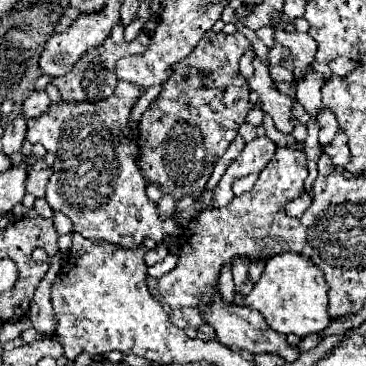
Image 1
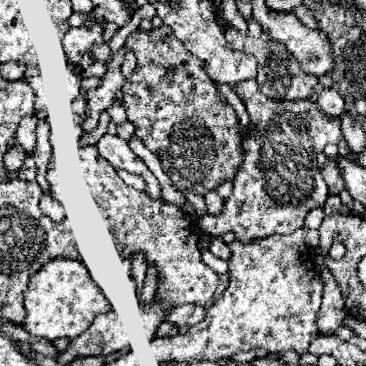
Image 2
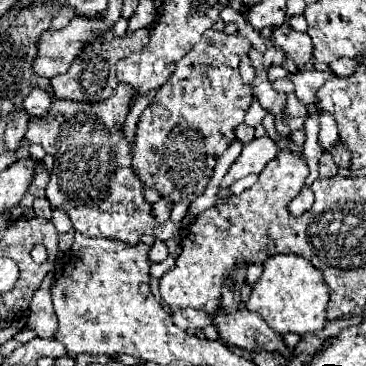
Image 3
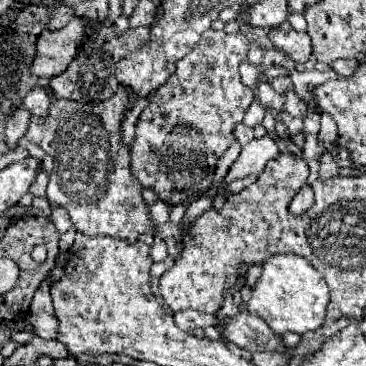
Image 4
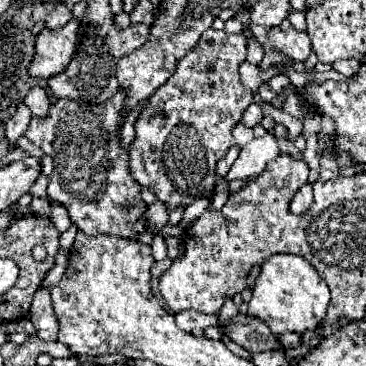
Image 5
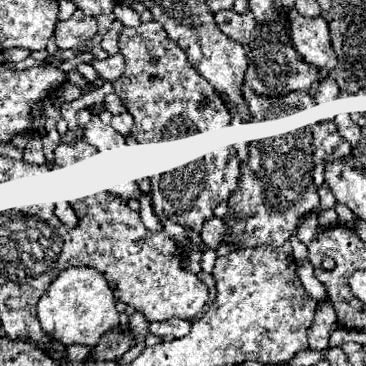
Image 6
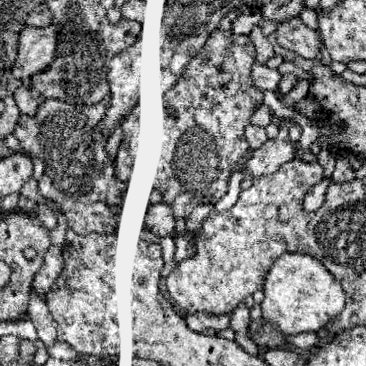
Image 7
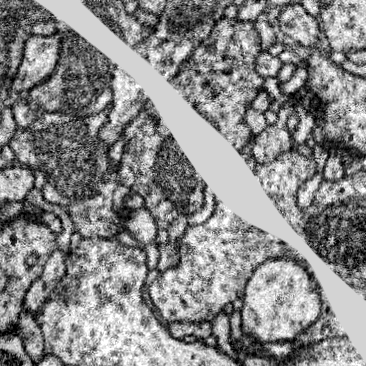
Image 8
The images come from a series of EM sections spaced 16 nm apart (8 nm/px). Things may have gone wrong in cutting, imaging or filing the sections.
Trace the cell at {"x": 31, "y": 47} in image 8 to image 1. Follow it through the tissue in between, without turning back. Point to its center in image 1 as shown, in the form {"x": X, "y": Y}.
{"x": 63, "y": 50}

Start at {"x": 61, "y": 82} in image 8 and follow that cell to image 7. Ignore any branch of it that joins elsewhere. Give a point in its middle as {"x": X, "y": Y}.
{"x": 79, "y": 77}

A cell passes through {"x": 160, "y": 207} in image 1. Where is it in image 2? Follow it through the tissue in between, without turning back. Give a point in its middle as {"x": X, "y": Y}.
{"x": 215, "y": 205}

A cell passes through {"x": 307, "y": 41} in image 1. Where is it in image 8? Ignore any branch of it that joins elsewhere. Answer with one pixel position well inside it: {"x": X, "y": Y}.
{"x": 295, "y": 21}

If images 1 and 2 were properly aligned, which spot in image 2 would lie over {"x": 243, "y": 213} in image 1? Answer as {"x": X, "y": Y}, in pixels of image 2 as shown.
{"x": 136, "y": 208}

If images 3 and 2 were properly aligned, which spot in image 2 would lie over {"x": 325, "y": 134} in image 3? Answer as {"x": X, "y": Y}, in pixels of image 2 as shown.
{"x": 29, "y": 138}

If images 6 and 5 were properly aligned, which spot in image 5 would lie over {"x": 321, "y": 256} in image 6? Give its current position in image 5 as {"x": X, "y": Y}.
{"x": 46, "y": 244}

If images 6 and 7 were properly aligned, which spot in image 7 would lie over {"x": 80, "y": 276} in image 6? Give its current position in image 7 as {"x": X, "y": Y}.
{"x": 298, "y": 263}

